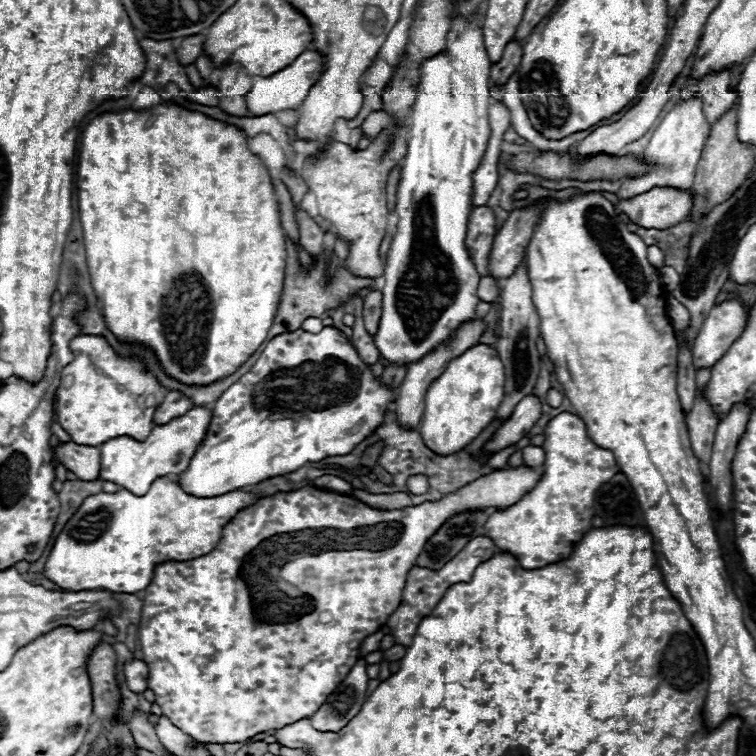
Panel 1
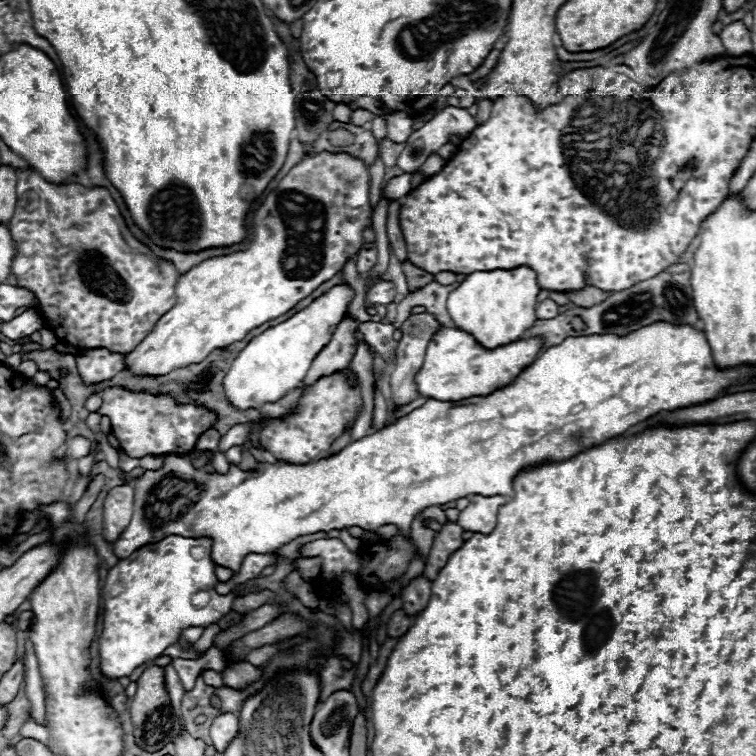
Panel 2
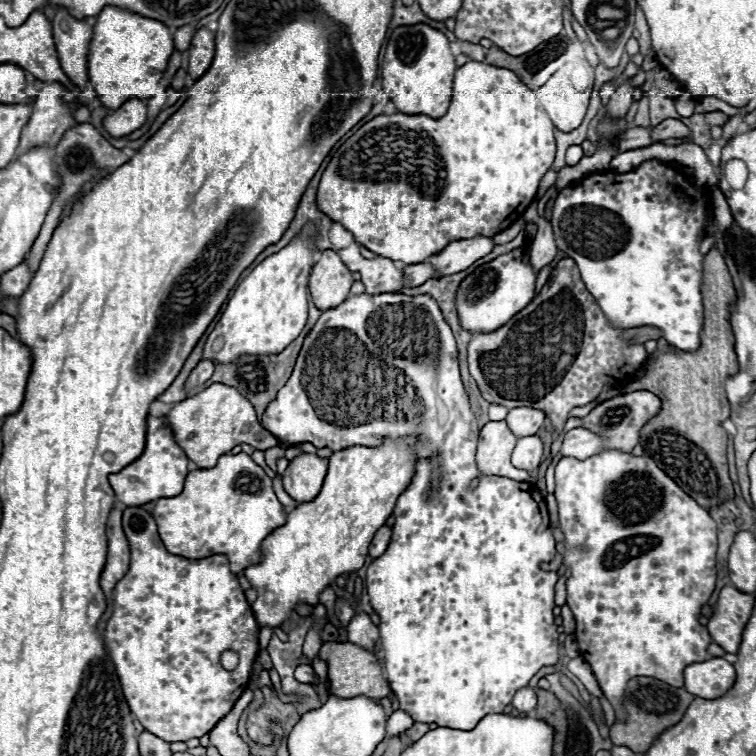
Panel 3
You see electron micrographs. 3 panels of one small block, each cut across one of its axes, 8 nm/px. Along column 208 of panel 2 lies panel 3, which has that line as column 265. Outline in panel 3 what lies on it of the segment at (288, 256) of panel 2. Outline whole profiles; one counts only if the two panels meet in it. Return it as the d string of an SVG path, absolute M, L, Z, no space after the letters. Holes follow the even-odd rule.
M308 222L304 226L304 234L296 234L296 238L284 246L284 250L268 256L262 260L234 290L232 298L226 304L226 310L222 312L222 318L210 332L206 346L204 346L204 358L214 362L232 362L240 354L278 354L282 352L292 340L298 338L302 332L306 318L308 318L308 276L316 262L316 250L312 248L312 242L316 240L316 226Z

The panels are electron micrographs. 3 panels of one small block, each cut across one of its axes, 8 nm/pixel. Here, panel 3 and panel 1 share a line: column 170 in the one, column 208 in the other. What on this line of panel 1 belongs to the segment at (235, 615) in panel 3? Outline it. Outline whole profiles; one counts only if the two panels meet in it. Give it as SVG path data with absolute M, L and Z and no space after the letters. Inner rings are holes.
M526 464L518 468L500 468L492 470L478 480L462 486L458 492L448 494L446 498L440 498L436 502L424 502L420 506L408 506L402 510L376 510L360 502L358 498L336 494L330 490L320 490L314 486L304 486L300 490L292 492L278 492L274 496L266 496L252 504L250 508L238 512L238 516L224 526L220 544L208 552L206 556L198 556L186 562L164 562L162 566L156 566L152 582L146 586L144 596L144 608L142 608L142 620L138 628L138 640L142 648L142 660L150 668L148 688L156 694L156 704L162 708L162 714L174 722L180 730L186 730L192 738L200 742L214 742L214 744L232 744L232 742L244 742L254 734L276 730L282 726L288 726L290 722L298 722L302 718L312 716L320 704L326 702L328 694L336 690L336 686L346 678L346 674L352 670L354 662L360 658L360 644L366 636L374 634L380 626L386 624L390 614L398 608L402 600L402 590L406 586L406 576L412 570L418 554L422 552L422 546L426 544L426 538L446 522L446 518L464 512L464 510L504 510L512 504L516 504L524 494L528 494L538 480L542 478L542 472L536 468L528 468Z

